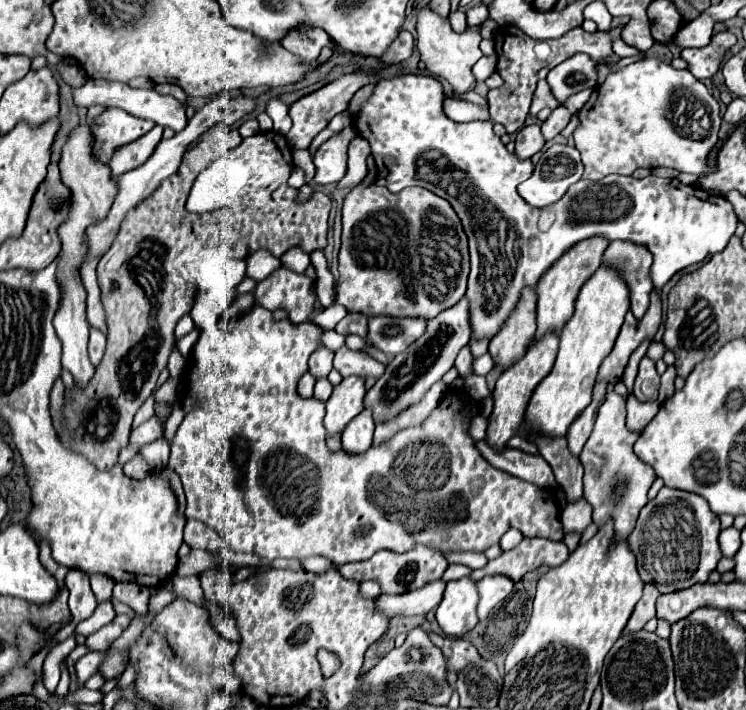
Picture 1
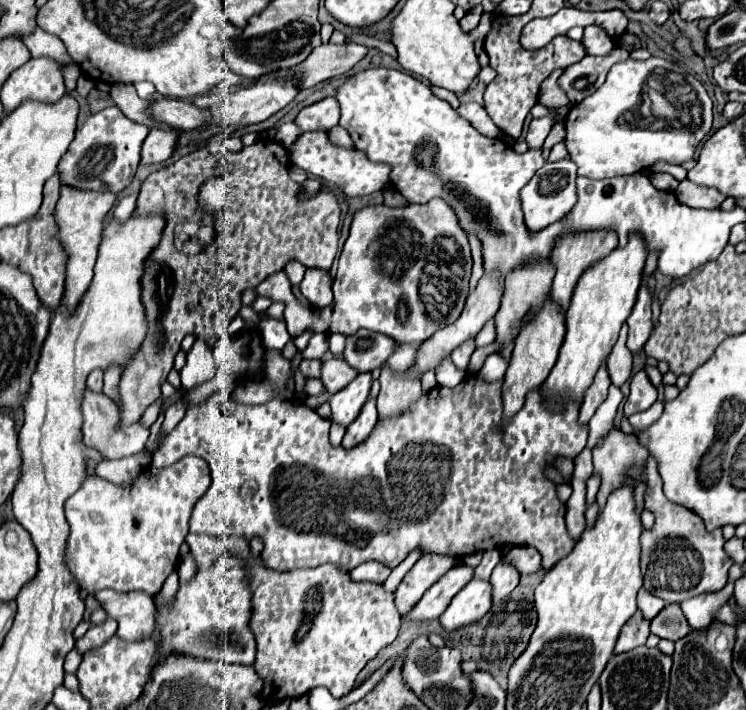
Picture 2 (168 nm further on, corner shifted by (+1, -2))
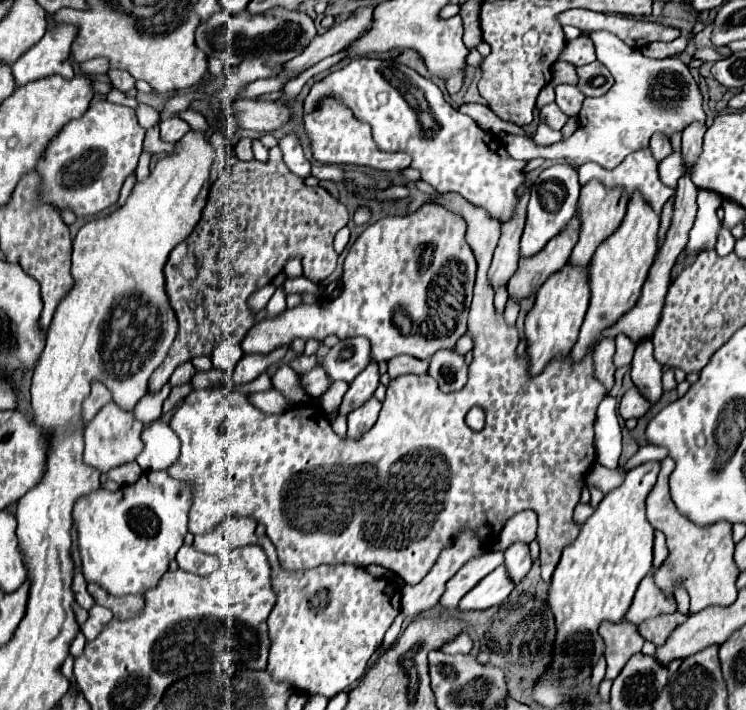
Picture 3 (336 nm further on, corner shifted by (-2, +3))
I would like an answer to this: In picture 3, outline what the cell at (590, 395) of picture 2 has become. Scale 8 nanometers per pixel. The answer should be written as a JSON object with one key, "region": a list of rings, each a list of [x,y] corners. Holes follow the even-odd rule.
{"region":[[[604,338],[596,344],[596,350],[594,350],[594,376],[606,386],[606,390],[612,388],[614,384],[614,362],[612,362],[612,356],[614,356],[614,340],[612,338]]]}

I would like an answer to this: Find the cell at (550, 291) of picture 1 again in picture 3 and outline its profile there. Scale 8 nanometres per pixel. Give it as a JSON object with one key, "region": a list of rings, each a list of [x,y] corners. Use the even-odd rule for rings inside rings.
{"region":[[[590,180],[588,184],[582,186],[580,192],[580,200],[578,200],[578,208],[580,208],[580,240],[572,250],[570,256],[570,264],[576,266],[586,266],[592,258],[592,254],[596,252],[596,248],[620,226],[624,214],[626,214],[626,204],[628,204],[628,196],[626,192],[622,192],[622,188],[606,188],[602,182],[598,180]]]}

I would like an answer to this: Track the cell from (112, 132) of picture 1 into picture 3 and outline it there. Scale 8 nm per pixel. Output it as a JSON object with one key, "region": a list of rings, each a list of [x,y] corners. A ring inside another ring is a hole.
{"region":[[[108,100],[92,104],[84,112],[82,118],[76,118],[70,124],[66,124],[66,128],[62,128],[62,132],[58,132],[58,136],[54,136],[54,140],[50,140],[50,144],[46,146],[46,152],[42,152],[42,162],[36,168],[36,172],[42,178],[40,202],[52,204],[60,212],[72,210],[78,218],[94,216],[94,214],[110,208],[112,204],[116,204],[124,180],[130,174],[134,174],[134,170],[136,170],[138,158],[142,152],[144,132],[146,130],[138,124],[136,112],[132,108],[110,104]]]}

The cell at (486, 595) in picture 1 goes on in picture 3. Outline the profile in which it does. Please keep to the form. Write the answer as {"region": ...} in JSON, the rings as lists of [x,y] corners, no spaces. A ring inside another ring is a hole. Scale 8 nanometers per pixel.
{"region":[[[514,542],[512,546],[506,548],[504,556],[506,556],[504,566],[508,566],[506,570],[510,572],[510,578],[518,584],[518,582],[528,574],[530,566],[532,566],[532,558],[530,558],[528,544],[524,544],[524,542]]]}

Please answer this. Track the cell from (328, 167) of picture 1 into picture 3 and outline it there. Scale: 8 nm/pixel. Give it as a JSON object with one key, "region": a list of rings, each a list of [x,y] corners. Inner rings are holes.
{"region":[[[324,98],[320,100],[318,108],[314,112],[304,114],[304,128],[306,134],[312,142],[312,154],[318,162],[324,164],[354,164],[354,166],[366,166],[374,170],[404,170],[410,166],[410,156],[398,152],[398,154],[388,154],[376,148],[374,138],[372,138],[372,128],[370,124],[364,124],[354,118],[354,114],[338,100],[334,98]]]}

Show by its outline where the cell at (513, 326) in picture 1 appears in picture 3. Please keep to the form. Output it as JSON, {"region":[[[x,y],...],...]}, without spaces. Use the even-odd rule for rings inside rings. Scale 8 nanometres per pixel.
{"region":[[[570,220],[570,224],[566,224],[566,228],[554,236],[554,240],[550,240],[550,244],[546,244],[546,248],[534,258],[520,260],[518,270],[508,282],[510,298],[522,300],[530,296],[532,290],[538,290],[550,278],[550,274],[566,266],[574,242],[578,242],[578,220]]]}

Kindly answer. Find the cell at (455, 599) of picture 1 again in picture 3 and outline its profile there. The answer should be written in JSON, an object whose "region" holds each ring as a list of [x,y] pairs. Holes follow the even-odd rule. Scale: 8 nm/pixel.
{"region":[[[498,566],[460,600],[458,608],[460,610],[486,610],[492,606],[500,606],[510,596],[512,590],[514,590],[514,582],[510,580],[506,568]]]}

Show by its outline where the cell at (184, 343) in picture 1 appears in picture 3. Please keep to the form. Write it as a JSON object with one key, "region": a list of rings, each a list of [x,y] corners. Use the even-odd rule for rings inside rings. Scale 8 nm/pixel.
{"region":[[[191,361],[186,362],[186,364],[178,366],[178,370],[175,370],[173,372],[172,376],[169,379],[169,383],[172,384],[172,387],[189,383],[194,374],[196,374],[196,368],[194,368]]]}

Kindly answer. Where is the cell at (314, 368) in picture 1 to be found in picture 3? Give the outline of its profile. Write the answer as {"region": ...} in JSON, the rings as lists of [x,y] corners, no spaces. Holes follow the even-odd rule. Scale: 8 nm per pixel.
{"region":[[[298,356],[298,358],[294,358],[288,366],[290,368],[294,368],[294,372],[298,372],[298,374],[304,374],[304,372],[308,372],[310,368],[314,368],[318,362],[316,362],[316,356]]]}

